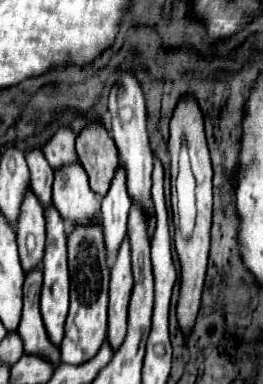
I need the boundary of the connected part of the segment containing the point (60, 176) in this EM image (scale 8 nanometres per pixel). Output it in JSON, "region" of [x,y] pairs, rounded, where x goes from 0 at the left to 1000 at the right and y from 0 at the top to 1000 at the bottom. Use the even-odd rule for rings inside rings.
{"region":[[[304,424],[213,445],[205,539],[259,591],[365,586],[380,576],[380,513],[342,497],[335,456]]]}

